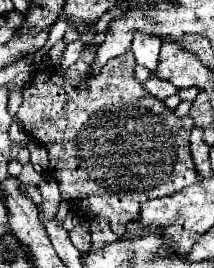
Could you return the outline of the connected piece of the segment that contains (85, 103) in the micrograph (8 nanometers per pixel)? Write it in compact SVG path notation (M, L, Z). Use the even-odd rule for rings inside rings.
M88 47L66 73L38 69L34 81L24 89L24 101L16 117L22 121L24 131L46 147L50 161L48 175L60 185L62 201L68 201L74 211L86 213L90 219L104 217L112 231L122 237L126 223L140 215L142 203L172 195L198 181L188 145L194 125L190 117L174 117L174 111L170 111L160 99L152 97L142 83L136 81L136 61L132 53L128 53L128 57L108 61L100 73L92 73L92 77L88 77L88 65L92 65L94 51L94 47Z

